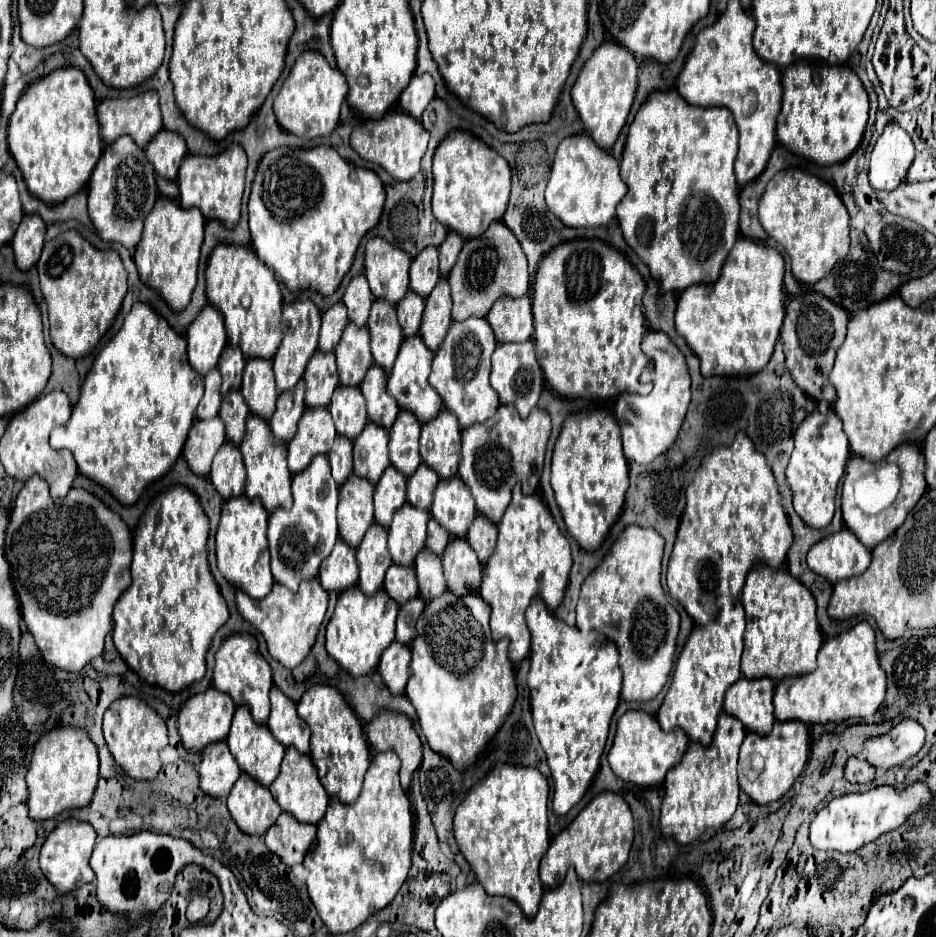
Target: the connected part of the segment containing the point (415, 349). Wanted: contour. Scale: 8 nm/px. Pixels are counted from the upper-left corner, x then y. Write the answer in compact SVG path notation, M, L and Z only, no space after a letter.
M419 334L413 338L405 338L401 344L401 350L397 354L395 366L389 372L389 380L387 380L387 390L399 402L401 410L413 412L421 424L435 418L441 410L441 398L439 398L437 390L433 390L433 386L429 384L431 360L433 360L433 352L425 346L425 342L421 340Z

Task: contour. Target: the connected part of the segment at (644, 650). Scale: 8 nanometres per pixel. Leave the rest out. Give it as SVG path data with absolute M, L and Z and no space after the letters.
M627 526L625 532L619 536L611 552L605 556L603 564L585 580L577 604L577 628L597 630L607 636L611 642L617 644L621 654L621 670L623 670L623 700L637 700L645 702L655 698L661 688L665 686L669 672L673 668L677 634L679 634L679 614L667 602L665 592L661 588L661 558L663 558L663 538L653 528L641 526Z

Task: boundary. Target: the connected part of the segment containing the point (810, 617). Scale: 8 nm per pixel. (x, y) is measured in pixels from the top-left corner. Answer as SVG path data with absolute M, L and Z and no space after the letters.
M757 564L747 574L741 604L745 608L745 650L741 658L743 678L803 676L817 668L817 652L821 648L821 632L815 618L815 602L811 592L789 574L787 568L769 570Z

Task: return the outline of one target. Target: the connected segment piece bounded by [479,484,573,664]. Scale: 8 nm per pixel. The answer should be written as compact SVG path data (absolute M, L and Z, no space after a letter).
M521 484L513 488L513 500L507 506L499 526L499 540L493 556L485 564L483 582L479 588L481 598L491 608L491 634L493 640L509 638L509 660L519 664L529 656L531 634L525 624L525 610L529 602L539 596L547 610L553 612L563 596L569 582L569 570L573 566L571 550L565 534L555 524L549 508L537 494L523 494Z

